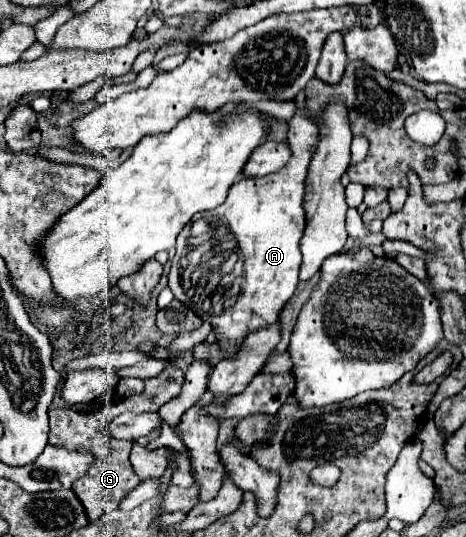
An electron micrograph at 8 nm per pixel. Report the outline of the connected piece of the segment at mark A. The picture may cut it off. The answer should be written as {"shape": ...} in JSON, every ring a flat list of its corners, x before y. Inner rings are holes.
{"shape":[[299,110,288,125,287,143,289,144,290,138,292,152,289,166,261,178,241,178,231,186,225,202,217,206,217,210,195,214,193,222,189,222,189,226,185,226,177,238,177,254,169,276,169,288,179,302,201,314,203,320,209,320,223,342,231,342,221,346,235,348,247,332,277,322,279,312,293,296,299,282,299,242,307,224,303,208,307,166,319,130,315,124,311,124,311,120,303,118],[191,240,193,264,191,260,185,264,185,256,191,250],[229,260,235,264,227,264],[191,266,193,276,189,274],[235,310,251,312,253,318,247,324,235,324,231,320,231,314]]}

